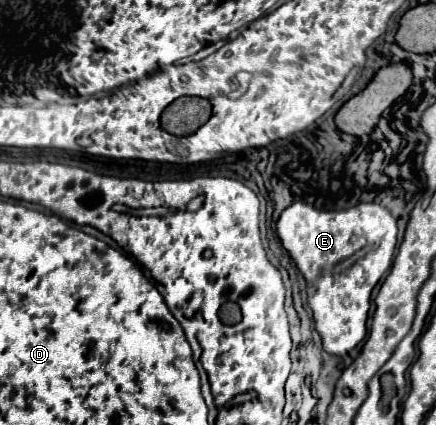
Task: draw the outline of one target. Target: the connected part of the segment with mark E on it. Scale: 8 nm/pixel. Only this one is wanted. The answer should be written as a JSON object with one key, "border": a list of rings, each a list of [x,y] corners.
{"border":[[[297,201],[281,213],[281,217],[277,221],[277,235],[281,239],[281,245],[287,249],[287,253],[291,255],[297,269],[303,273],[303,277],[307,281],[307,303],[313,311],[315,329],[321,335],[323,349],[327,349],[333,355],[347,355],[357,343],[361,343],[365,339],[367,313],[371,307],[371,291],[379,283],[379,279],[389,271],[389,267],[393,263],[398,243],[398,226],[395,217],[379,203],[359,203],[351,209],[330,209],[329,211],[328,209],[315,209],[313,205]]]}

